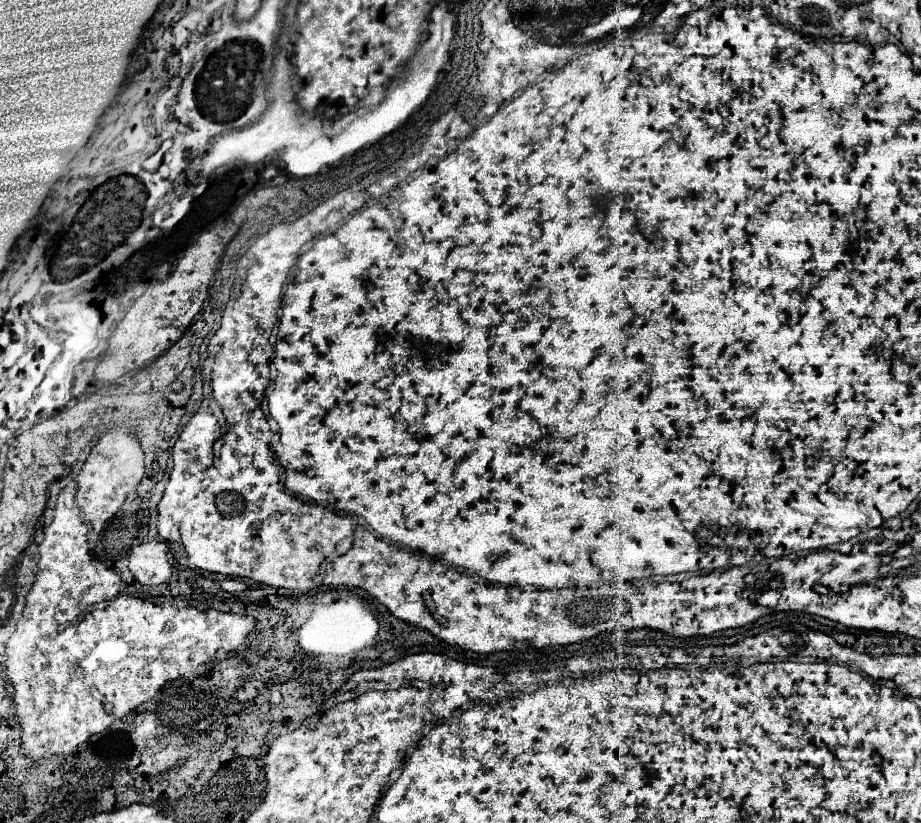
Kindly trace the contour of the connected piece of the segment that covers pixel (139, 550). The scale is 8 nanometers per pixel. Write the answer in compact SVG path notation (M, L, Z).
M146 541L132 549L128 567L142 585L160 585L170 579L172 565L168 563L168 545L162 541Z

